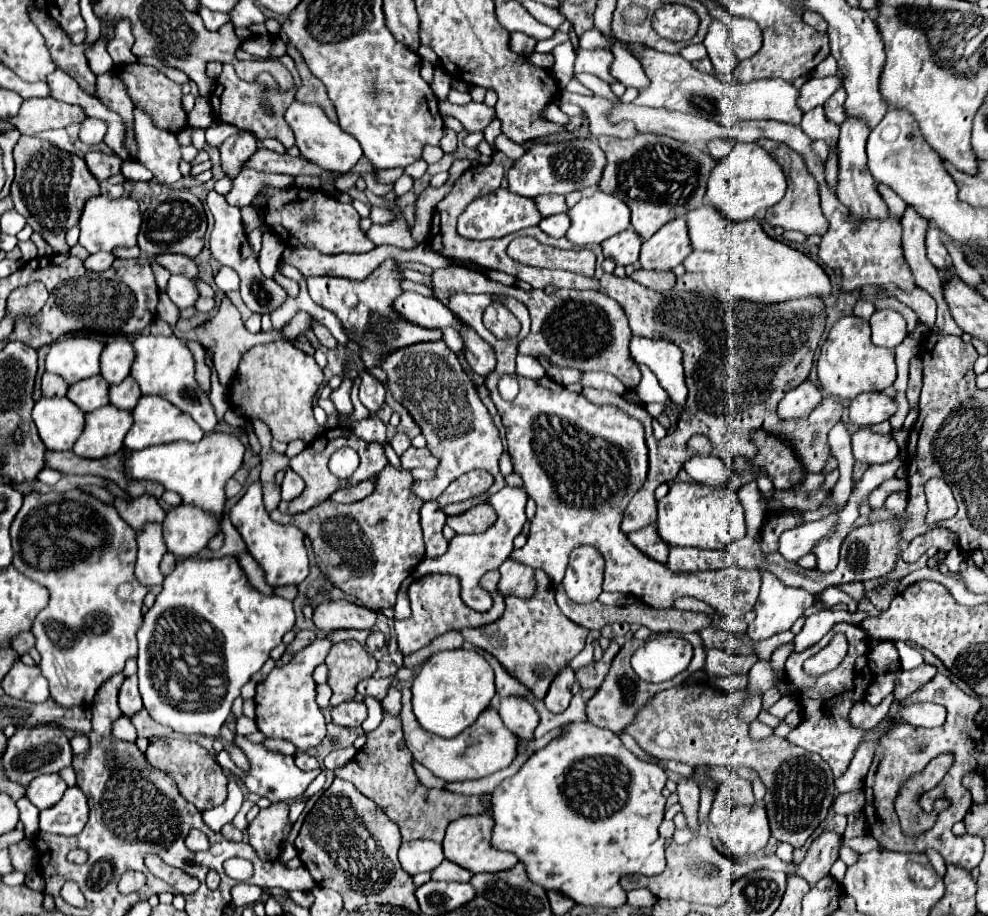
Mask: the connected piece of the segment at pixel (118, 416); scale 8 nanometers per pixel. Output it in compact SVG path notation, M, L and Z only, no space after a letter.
M104 405L86 415L86 429L74 443L74 453L88 459L114 455L122 449L124 435L132 427L132 413Z

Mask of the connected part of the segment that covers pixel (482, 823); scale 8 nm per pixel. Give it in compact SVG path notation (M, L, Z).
M466 815L450 823L446 829L446 837L442 841L446 859L462 865L472 873L512 869L518 863L518 857L514 853L504 853L492 845L492 827L494 827L494 819L490 815Z

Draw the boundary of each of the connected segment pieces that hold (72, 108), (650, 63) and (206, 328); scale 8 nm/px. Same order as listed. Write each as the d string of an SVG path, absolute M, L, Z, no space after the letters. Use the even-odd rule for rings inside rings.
M32 97L22 103L20 113L8 123L12 123L22 135L36 135L46 129L60 129L72 123L82 123L84 117L86 115L78 105L68 105L52 97Z
M624 43L624 49L638 57L646 77L650 79L648 87L638 89L638 97L632 101L636 105L664 107L664 109L672 109L680 113L690 113L690 115L716 121L718 125L724 125L724 127L730 127L740 121L760 121L760 119L772 119L772 121L782 121L790 125L800 125L802 121L804 113L796 105L798 89L784 79L726 83L714 75L694 69L692 63L682 59L680 55L660 53L650 47L642 47L640 53L634 53L628 43Z
M226 297L222 301L222 305L218 307L218 313L206 321L204 325L198 325L191 331L185 332L180 335L179 338L186 345L188 341L200 341L208 351L212 351L214 355L214 367L218 371L218 377L220 377L220 383L222 385L230 385L230 379L236 375L236 369L238 369L238 363L240 363L240 357L244 351L252 349L254 345L266 344L277 340L283 340L280 331L271 329L270 331L260 333L250 333L246 327L244 327L244 321L240 319L240 311L230 303L230 299Z

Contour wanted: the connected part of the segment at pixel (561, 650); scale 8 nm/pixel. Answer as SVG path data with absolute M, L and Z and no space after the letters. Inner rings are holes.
M538 569L534 577L536 577L536 591L530 599L506 595L504 597L506 611L498 621L482 627L468 627L462 631L462 635L474 647L492 651L516 679L520 679L534 691L536 697L544 697L558 671L566 667L570 659L584 649L588 629L574 625L558 609L554 599L554 583L548 579L544 571ZM502 645L506 645L504 651L496 651Z

